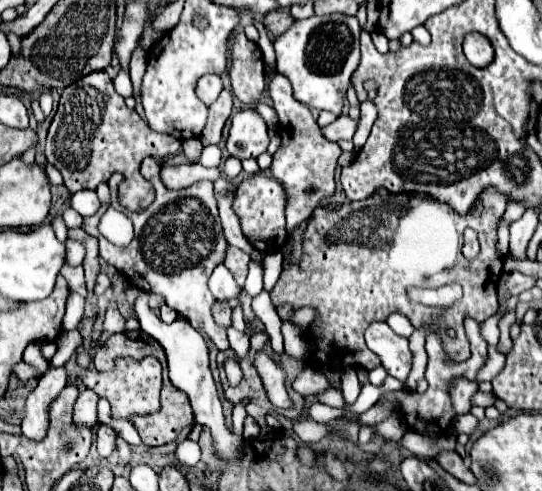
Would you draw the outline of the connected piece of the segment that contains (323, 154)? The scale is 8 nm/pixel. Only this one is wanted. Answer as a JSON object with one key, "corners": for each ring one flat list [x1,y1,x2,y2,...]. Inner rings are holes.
{"corners":[[277,71,271,75,269,93,273,99,273,107,279,115,279,123,287,125,281,135,281,147,273,155,271,163,271,175,283,185,287,205,285,205,285,217,287,217,287,231,291,235,293,227,297,227,301,221,307,221,315,207,319,207,323,201,335,195,335,167,337,159,341,155,341,147,337,143,331,143,325,139,321,127,313,119,307,105,301,105,293,93,291,83,279,75]]}

